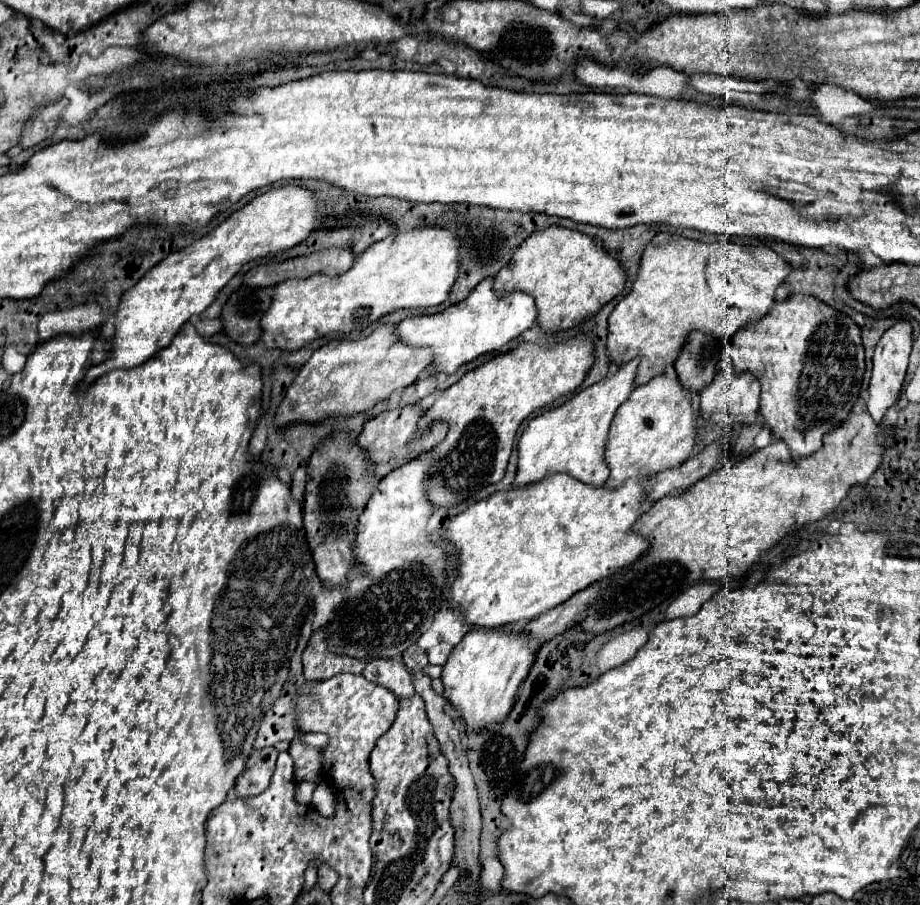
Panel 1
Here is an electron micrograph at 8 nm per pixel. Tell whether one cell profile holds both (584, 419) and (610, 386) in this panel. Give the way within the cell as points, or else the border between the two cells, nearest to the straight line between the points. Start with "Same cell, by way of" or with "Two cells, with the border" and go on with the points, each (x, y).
Same cell, by way of (602, 394)

